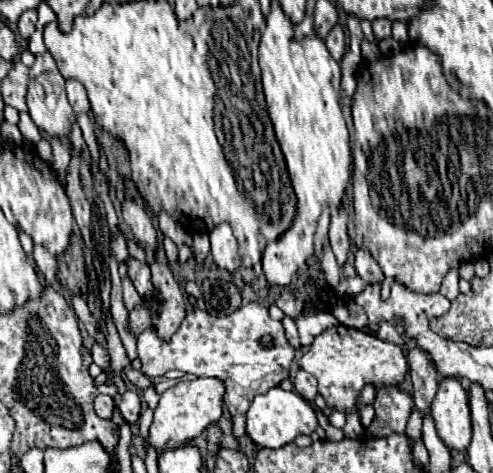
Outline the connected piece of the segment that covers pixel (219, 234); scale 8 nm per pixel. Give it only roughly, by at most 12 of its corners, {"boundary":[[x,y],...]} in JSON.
{"boundary":[[230,224],[210,232],[212,256],[218,268],[238,270],[238,242]]}

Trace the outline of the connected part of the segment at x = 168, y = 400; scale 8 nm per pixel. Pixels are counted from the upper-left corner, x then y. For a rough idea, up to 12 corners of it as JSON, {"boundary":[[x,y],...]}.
{"boundary":[[196,378],[168,388],[148,446],[164,452],[222,416],[224,384]]}

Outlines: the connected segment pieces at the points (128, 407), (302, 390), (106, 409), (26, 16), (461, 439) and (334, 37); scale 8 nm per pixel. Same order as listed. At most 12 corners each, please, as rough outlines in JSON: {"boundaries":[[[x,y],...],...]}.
{"boundaries":[[[126,390],[118,404],[126,422],[138,422],[140,396]],[[298,370],[294,378],[294,390],[314,400],[318,394],[316,380],[306,370]],[[106,394],[94,398],[94,410],[100,418],[110,420],[114,402]],[[36,10],[22,12],[18,30],[24,40],[36,26]],[[444,378],[432,400],[436,434],[466,450],[472,438],[468,394]],[[334,26],[324,40],[336,62],[346,52],[344,30]]]}

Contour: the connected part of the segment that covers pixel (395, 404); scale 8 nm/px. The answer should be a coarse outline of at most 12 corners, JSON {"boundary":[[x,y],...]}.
{"boundary":[[380,386],[372,406],[380,436],[404,434],[414,400]]}

